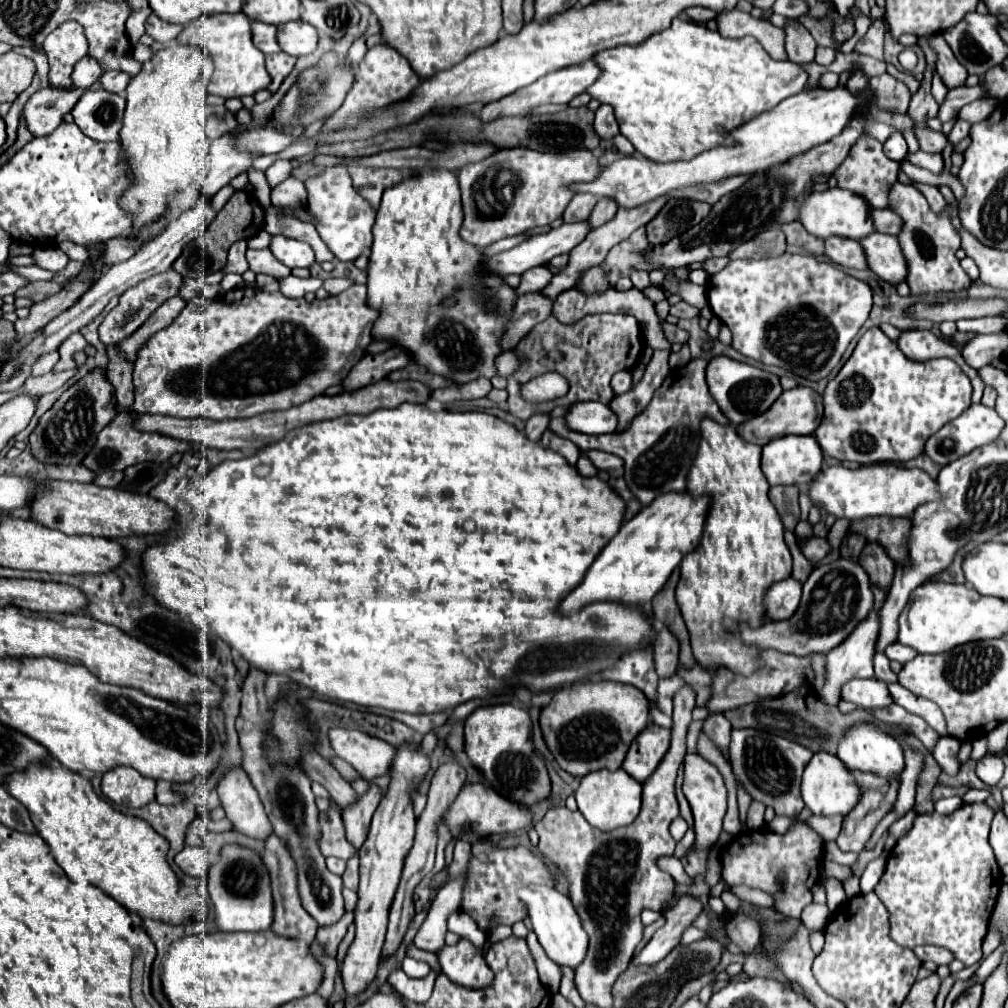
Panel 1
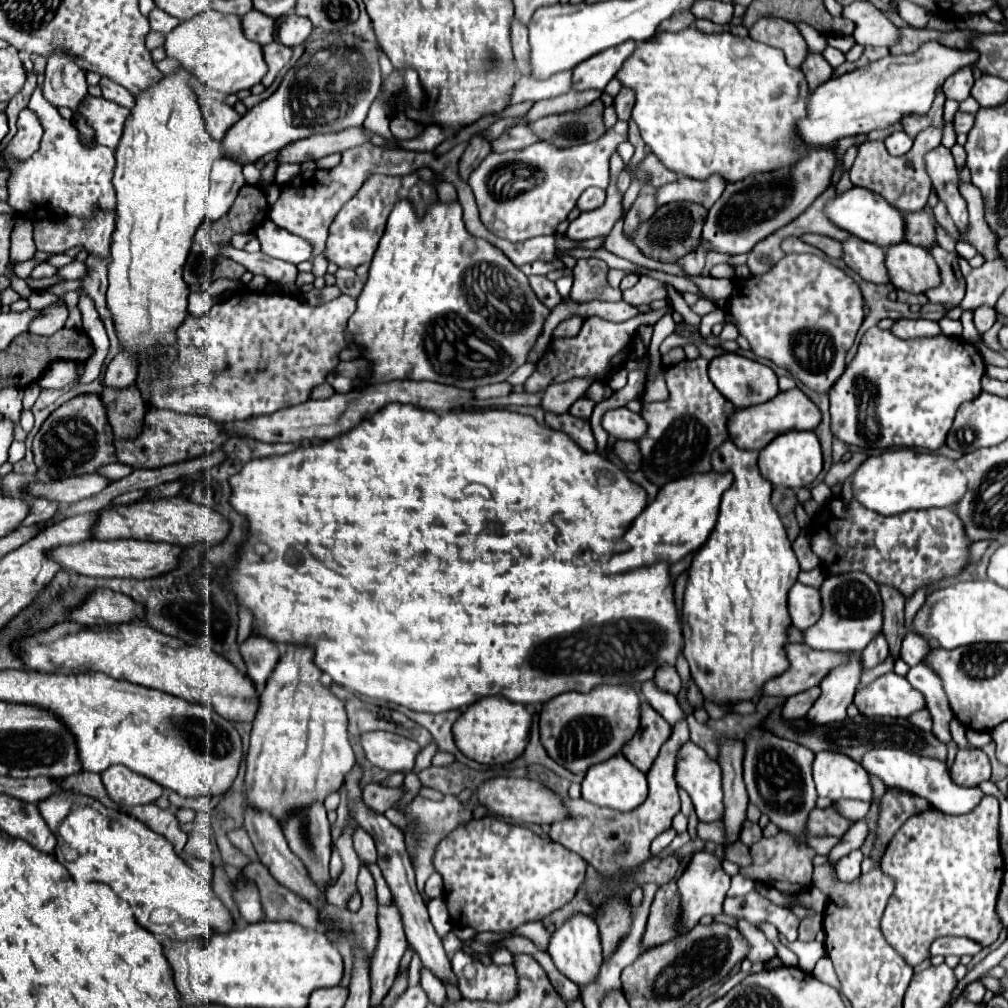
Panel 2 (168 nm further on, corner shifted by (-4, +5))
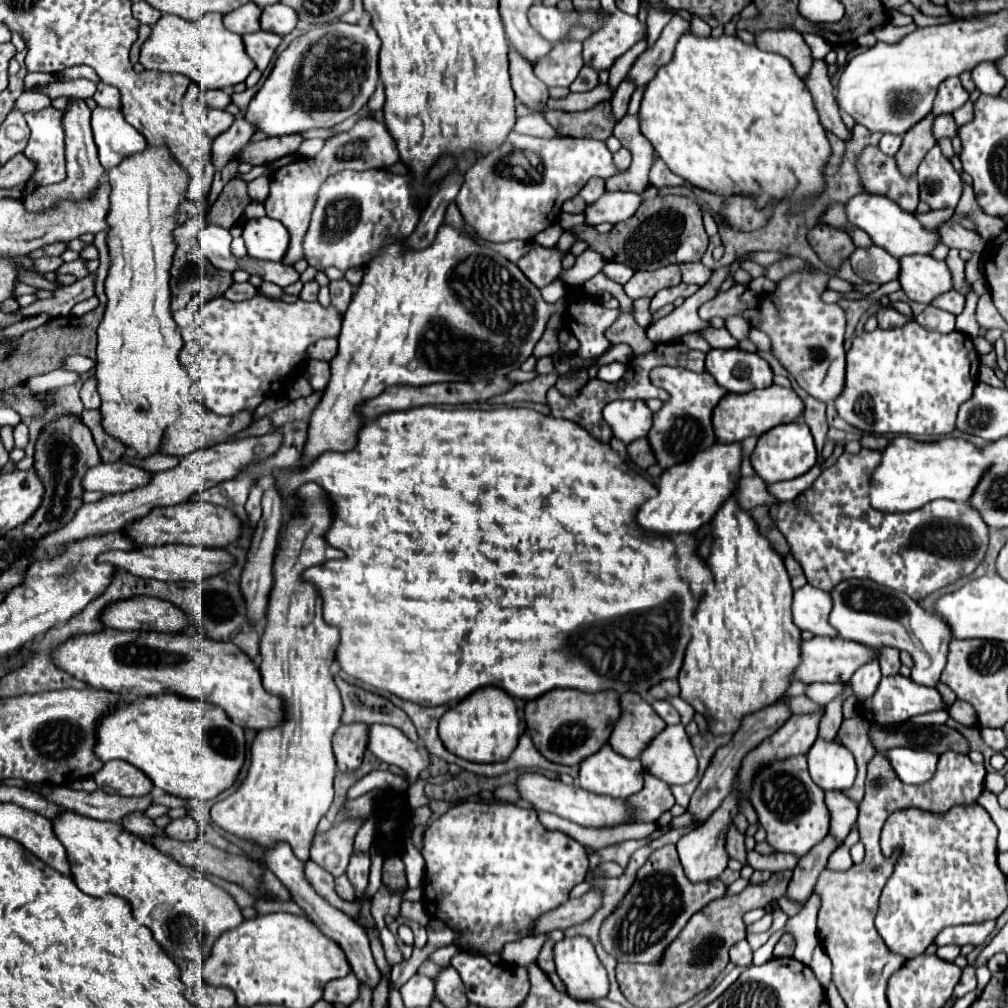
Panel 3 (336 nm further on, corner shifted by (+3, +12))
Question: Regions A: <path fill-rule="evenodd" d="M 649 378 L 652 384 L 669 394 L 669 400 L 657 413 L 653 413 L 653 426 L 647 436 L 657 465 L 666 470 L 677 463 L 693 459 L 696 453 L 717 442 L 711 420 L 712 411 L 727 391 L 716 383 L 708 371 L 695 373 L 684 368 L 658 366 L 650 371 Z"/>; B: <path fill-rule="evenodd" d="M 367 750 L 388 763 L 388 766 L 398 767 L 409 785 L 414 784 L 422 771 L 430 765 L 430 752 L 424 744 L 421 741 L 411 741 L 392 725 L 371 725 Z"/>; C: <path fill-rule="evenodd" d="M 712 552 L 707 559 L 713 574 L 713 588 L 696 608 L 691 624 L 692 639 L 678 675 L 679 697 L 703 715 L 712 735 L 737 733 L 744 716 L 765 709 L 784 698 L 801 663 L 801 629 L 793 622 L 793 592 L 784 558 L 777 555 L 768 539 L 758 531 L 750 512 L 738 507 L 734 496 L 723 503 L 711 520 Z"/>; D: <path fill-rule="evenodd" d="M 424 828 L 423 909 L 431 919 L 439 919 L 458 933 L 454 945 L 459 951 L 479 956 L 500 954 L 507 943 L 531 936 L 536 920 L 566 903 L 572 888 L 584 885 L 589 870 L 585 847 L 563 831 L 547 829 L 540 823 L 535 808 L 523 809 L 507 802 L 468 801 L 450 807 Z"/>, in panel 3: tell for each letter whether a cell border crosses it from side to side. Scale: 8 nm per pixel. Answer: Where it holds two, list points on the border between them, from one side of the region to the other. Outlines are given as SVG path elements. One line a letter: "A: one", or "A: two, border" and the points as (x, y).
A: one
B: one
C: one
D: one

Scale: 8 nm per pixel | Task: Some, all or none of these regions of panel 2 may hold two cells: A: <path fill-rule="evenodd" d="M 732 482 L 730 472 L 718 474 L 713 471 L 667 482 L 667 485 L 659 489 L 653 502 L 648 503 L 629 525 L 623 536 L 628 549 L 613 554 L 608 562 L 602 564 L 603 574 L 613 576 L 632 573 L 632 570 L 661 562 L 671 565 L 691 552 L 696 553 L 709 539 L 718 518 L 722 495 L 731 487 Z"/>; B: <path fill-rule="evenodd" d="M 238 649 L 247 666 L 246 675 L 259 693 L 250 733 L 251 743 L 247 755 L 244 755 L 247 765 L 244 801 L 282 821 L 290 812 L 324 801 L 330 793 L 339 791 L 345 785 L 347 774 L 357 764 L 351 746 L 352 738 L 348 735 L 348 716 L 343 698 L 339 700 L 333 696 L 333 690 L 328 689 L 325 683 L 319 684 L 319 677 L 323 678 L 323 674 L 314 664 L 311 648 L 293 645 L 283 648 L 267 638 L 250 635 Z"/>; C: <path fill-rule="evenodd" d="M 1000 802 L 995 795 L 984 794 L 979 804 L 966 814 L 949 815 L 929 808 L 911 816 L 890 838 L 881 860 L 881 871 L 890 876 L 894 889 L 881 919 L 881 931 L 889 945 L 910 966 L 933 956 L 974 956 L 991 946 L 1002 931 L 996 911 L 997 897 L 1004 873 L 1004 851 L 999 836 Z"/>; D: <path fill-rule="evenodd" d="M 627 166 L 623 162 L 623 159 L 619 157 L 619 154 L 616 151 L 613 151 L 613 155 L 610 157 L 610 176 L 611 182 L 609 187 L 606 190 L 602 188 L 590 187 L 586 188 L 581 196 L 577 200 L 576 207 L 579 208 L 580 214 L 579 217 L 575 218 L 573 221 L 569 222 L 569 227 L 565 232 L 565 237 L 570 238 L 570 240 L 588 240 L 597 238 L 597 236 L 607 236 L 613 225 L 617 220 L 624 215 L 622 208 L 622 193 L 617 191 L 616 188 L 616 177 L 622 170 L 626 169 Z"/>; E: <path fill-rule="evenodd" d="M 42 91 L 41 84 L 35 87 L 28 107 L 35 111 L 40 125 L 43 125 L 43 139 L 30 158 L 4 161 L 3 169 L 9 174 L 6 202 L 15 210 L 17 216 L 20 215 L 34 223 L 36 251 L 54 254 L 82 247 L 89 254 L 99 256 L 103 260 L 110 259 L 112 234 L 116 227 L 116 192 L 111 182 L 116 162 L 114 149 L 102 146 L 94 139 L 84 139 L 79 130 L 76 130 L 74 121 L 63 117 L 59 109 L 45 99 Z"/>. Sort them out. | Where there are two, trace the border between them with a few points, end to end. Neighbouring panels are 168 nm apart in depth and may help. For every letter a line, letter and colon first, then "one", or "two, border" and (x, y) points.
A: one
B: two, border (284, 648), (272, 671), (259, 694)
C: two, border (982, 947), (968, 937), (939, 936), (930, 944), (928, 949), (930, 956)
D: two, border (606, 190), (604, 202), (601, 205), (581, 212)
E: two, border (114, 214), (110, 210), (100, 210), (85, 220), (64, 216), (33, 222)

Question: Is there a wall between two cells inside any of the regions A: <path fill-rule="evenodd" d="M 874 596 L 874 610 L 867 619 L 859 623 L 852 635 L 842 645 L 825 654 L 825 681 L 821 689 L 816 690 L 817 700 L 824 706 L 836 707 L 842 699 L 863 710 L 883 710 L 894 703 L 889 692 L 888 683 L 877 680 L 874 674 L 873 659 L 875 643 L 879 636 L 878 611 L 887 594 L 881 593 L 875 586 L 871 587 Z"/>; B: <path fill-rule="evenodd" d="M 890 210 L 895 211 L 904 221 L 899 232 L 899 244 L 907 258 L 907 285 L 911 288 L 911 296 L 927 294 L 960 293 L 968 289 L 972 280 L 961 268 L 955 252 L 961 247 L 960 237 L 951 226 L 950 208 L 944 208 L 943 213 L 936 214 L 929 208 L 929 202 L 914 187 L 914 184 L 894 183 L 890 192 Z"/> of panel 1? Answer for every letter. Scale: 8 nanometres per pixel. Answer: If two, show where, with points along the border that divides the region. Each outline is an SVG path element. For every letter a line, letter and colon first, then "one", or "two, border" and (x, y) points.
A: two, border (874, 678), (852, 678), (841, 688), (840, 696), (842, 698)
B: one

